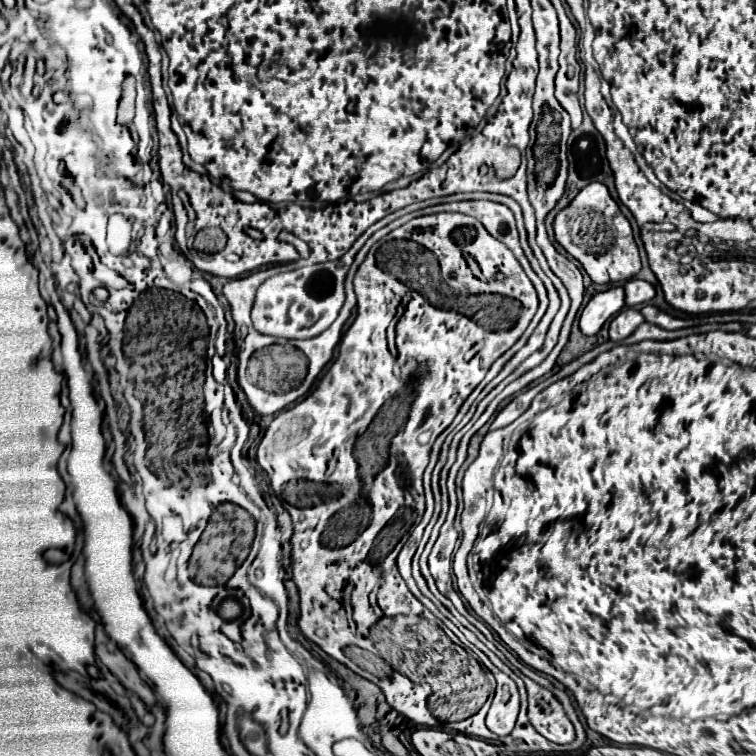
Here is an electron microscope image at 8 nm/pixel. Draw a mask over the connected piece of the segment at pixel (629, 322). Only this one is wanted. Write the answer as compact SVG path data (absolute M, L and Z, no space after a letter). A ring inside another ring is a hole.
M624 307L610 323L610 339L612 341L622 341L628 335L632 335L646 319L642 319L642 313L638 309L628 309Z

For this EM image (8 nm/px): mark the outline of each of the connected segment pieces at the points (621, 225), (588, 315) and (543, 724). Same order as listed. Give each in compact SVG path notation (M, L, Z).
M590 183L574 201L562 209L554 219L556 241L586 269L594 283L620 283L640 271L640 255L628 219L622 215L616 201L610 197L606 185Z
M612 287L608 291L596 293L580 315L580 329L584 335L596 335L602 325L624 307L624 289Z
M524 679L528 691L528 719L532 727L552 743L572 743L574 725L566 717L560 701L532 679Z

